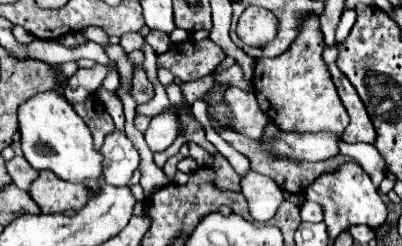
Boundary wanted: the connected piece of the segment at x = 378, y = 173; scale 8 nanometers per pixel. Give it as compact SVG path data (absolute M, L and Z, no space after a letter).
M340 139L338 149L340 149L342 155L346 155L350 159L356 159L356 163L360 163L360 167L370 175L370 179L376 183L376 187L380 185L380 181L386 175L386 161L374 145L368 145L368 143L348 145Z

